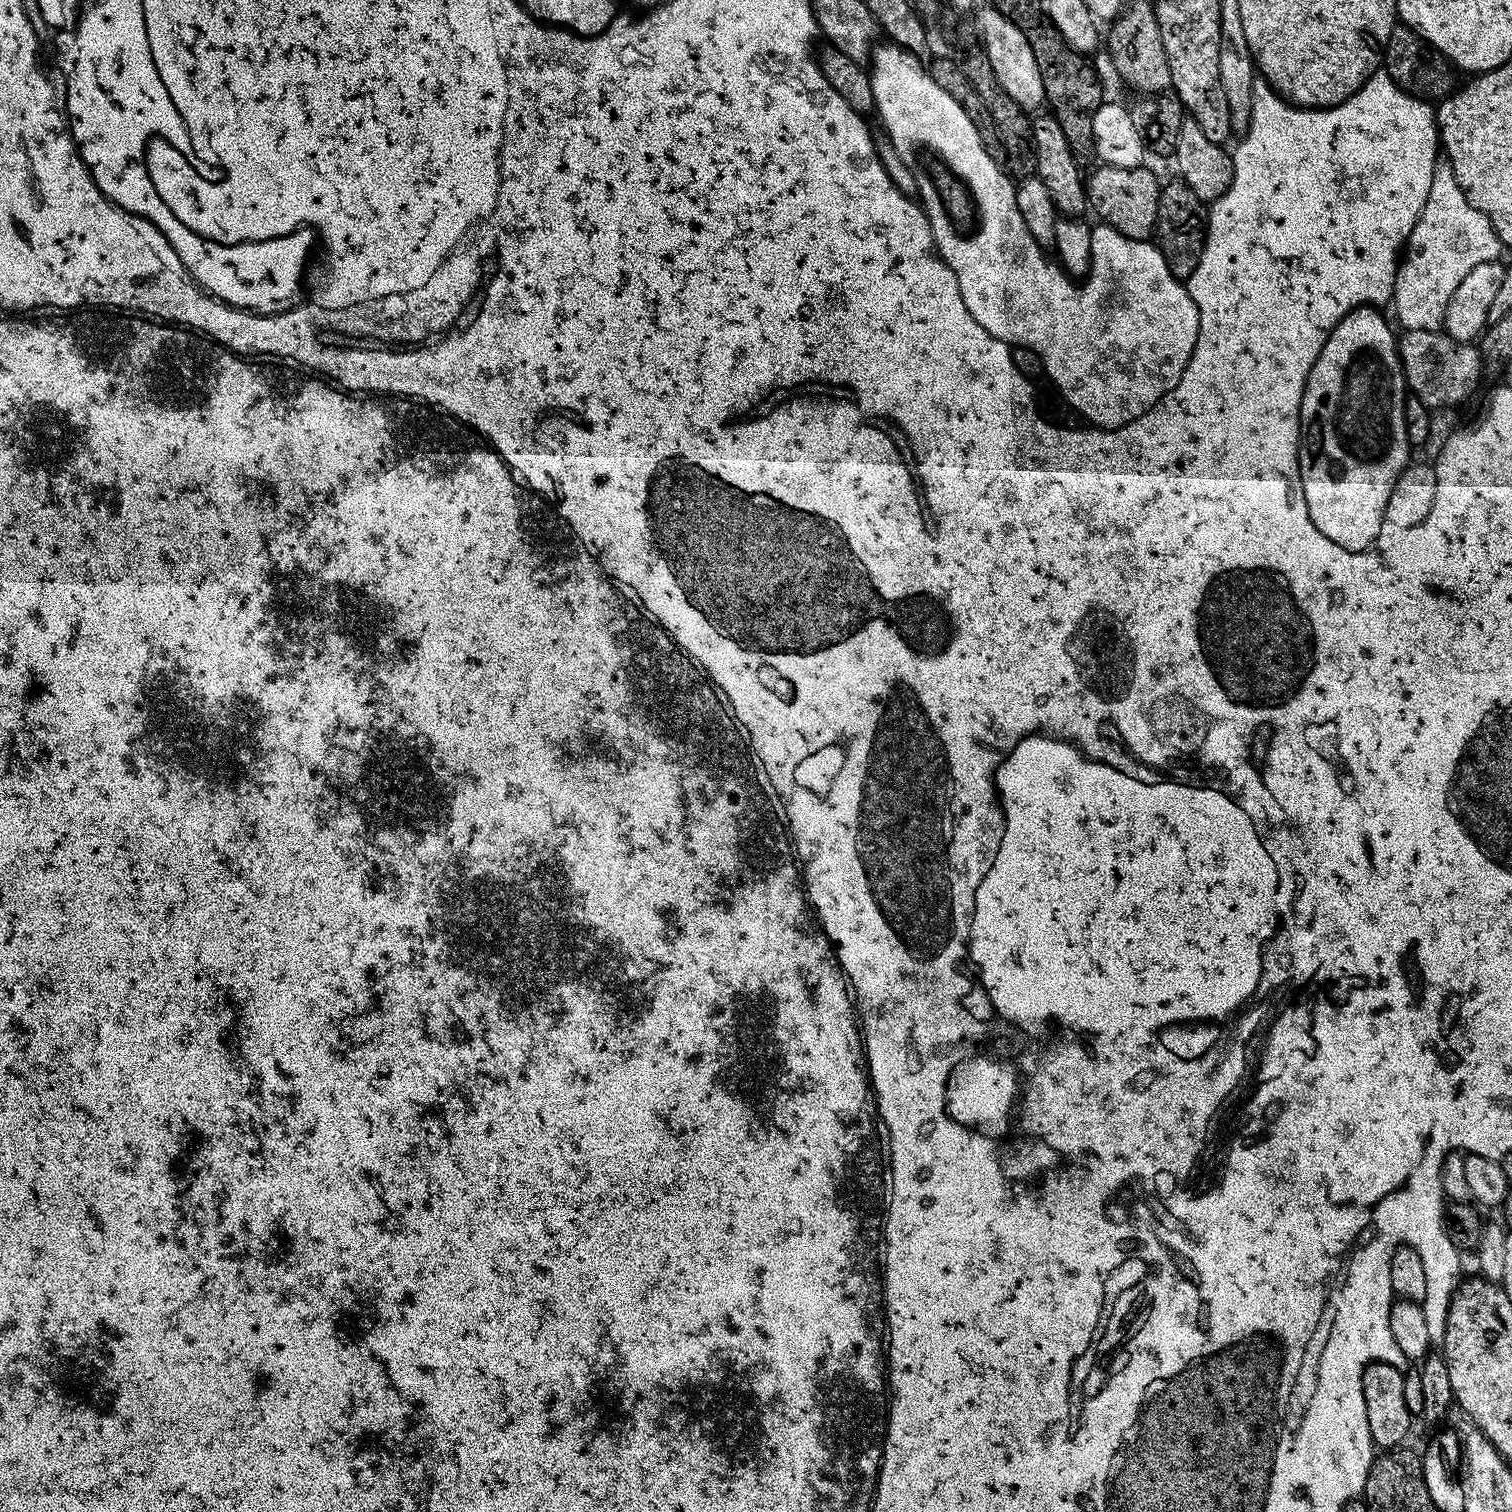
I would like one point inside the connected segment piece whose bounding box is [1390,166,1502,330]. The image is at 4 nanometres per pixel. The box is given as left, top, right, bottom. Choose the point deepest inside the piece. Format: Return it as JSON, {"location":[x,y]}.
{"location":[1451,237]}

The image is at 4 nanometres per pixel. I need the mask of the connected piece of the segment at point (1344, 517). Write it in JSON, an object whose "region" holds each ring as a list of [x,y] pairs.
{"region":[[[1372,306],[1355,308],[1326,338],[1326,346],[1322,346],[1322,354],[1314,362],[1314,366],[1308,375],[1308,381],[1302,394],[1302,406],[1300,407],[1300,477],[1302,478],[1302,490],[1306,494],[1306,510],[1310,510],[1310,518],[1330,542],[1342,546],[1342,550],[1351,552],[1367,552],[1373,547],[1378,534],[1386,526],[1384,515],[1386,514],[1386,502],[1390,502],[1390,490],[1394,490],[1394,482],[1402,474],[1402,470],[1408,467],[1410,457],[1410,445],[1406,438],[1406,414],[1404,413],[1404,398],[1406,395],[1406,381],[1404,379],[1404,367],[1400,365],[1400,353],[1398,351],[1397,333],[1392,333],[1390,325],[1384,321],[1383,311]]]}

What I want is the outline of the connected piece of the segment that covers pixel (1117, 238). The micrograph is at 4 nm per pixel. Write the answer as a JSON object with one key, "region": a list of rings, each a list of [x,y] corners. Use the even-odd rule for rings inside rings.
{"region":[[[877,43],[870,57],[874,112],[876,116],[880,115],[888,131],[885,132],[887,139],[892,141],[899,156],[911,158],[915,152],[928,147],[934,155],[945,160],[941,161],[960,177],[964,187],[972,194],[980,225],[976,232],[963,236],[960,233],[963,231],[948,216],[935,187],[921,187],[918,192],[928,216],[934,251],[946,262],[946,266],[950,266],[950,270],[954,270],[966,310],[970,310],[974,322],[978,322],[994,338],[1003,340],[1009,346],[1028,347],[1038,354],[1044,363],[1047,379],[1056,383],[1057,390],[1068,399],[1069,406],[1081,412],[1089,425],[1111,430],[1134,422],[1179,382],[1190,362],[1190,354],[1194,354],[1200,329],[1194,298],[1190,298],[1187,287],[1170,270],[1155,243],[1126,238],[1126,234],[1103,222],[1092,228],[1092,264],[1088,267],[1084,289],[1080,292],[1076,285],[1079,283],[1063,271],[1055,259],[1048,260],[1044,253],[1047,251],[1034,238],[1034,234],[1030,234],[1018,210],[1013,177],[996,164],[990,154],[986,154],[986,146],[982,146],[982,138],[974,122],[970,122],[970,114],[966,114],[966,110],[962,110],[962,106],[954,102],[954,98],[950,98],[938,82],[934,82],[931,71],[924,63],[921,57],[899,48],[897,44]],[[1080,380],[1088,391],[1088,400],[1080,400]]]}

